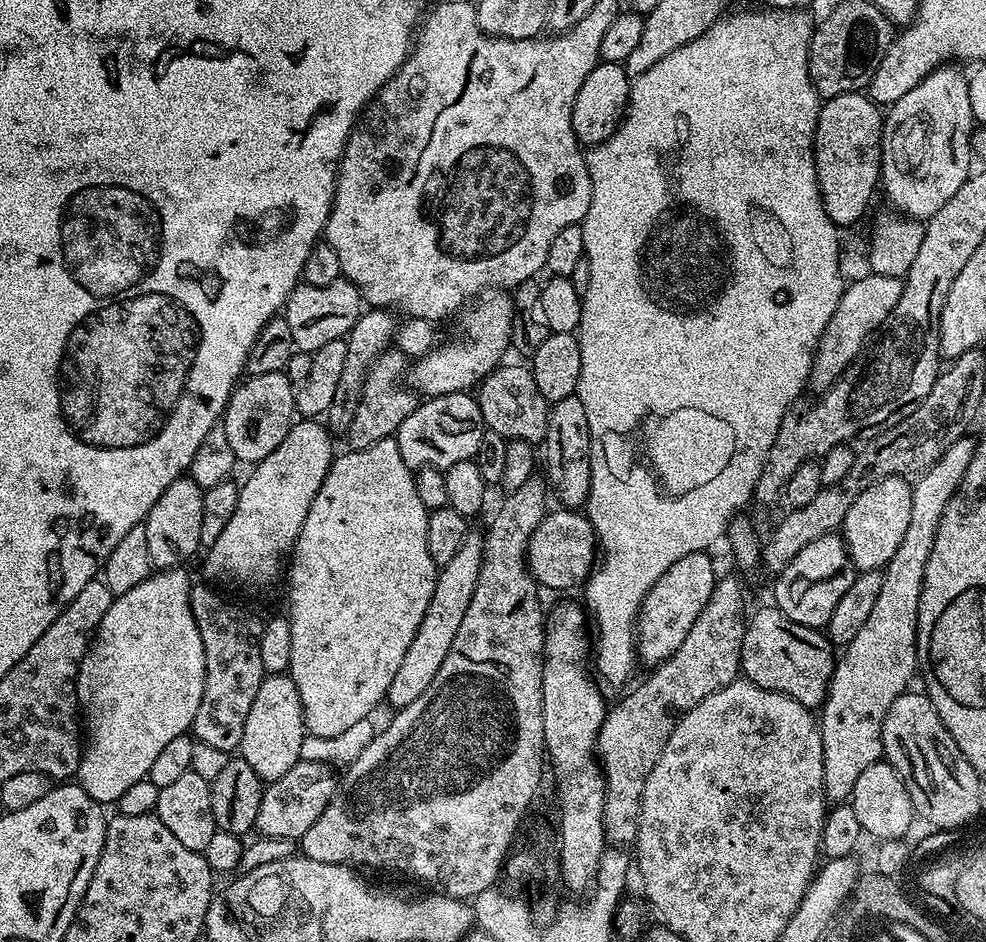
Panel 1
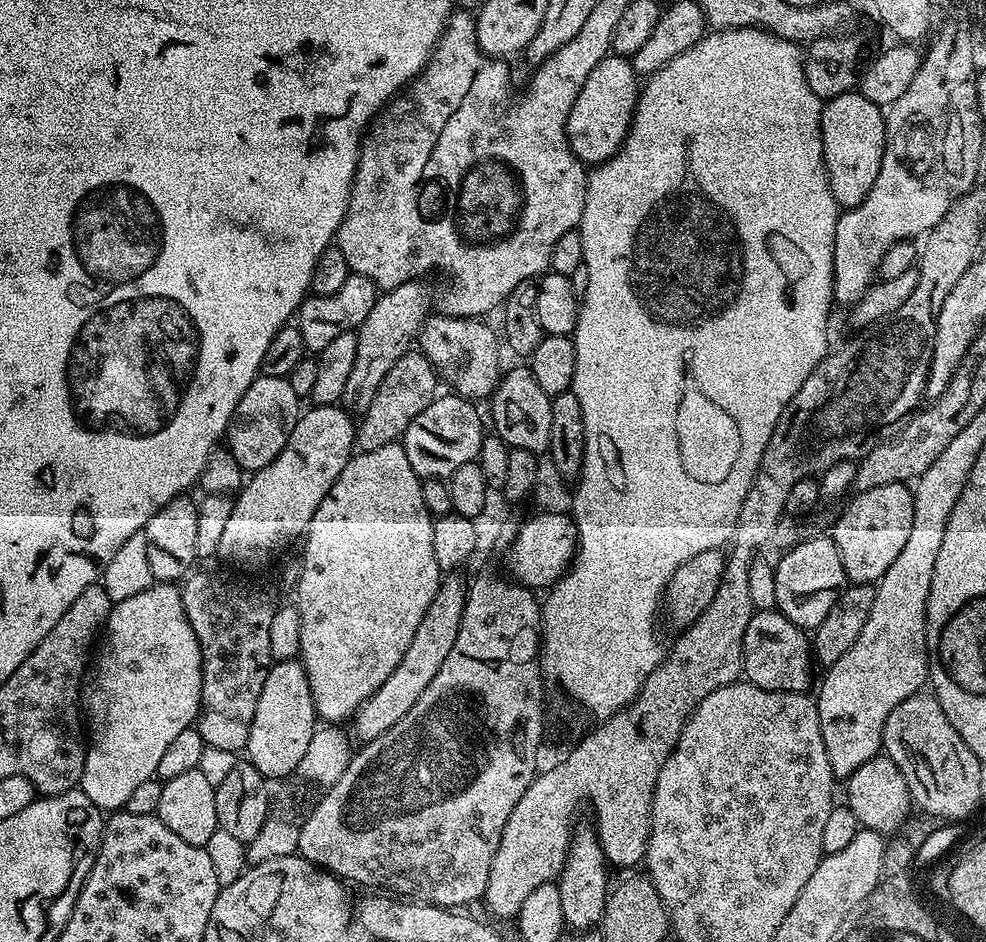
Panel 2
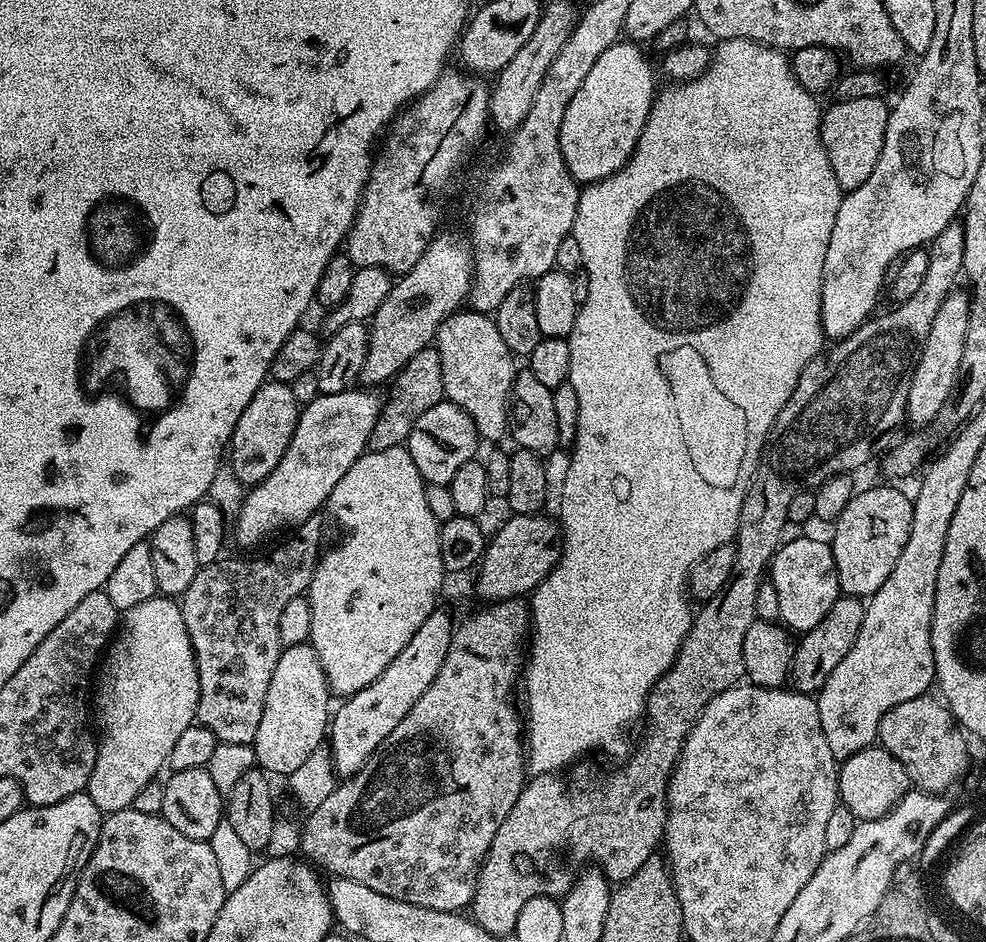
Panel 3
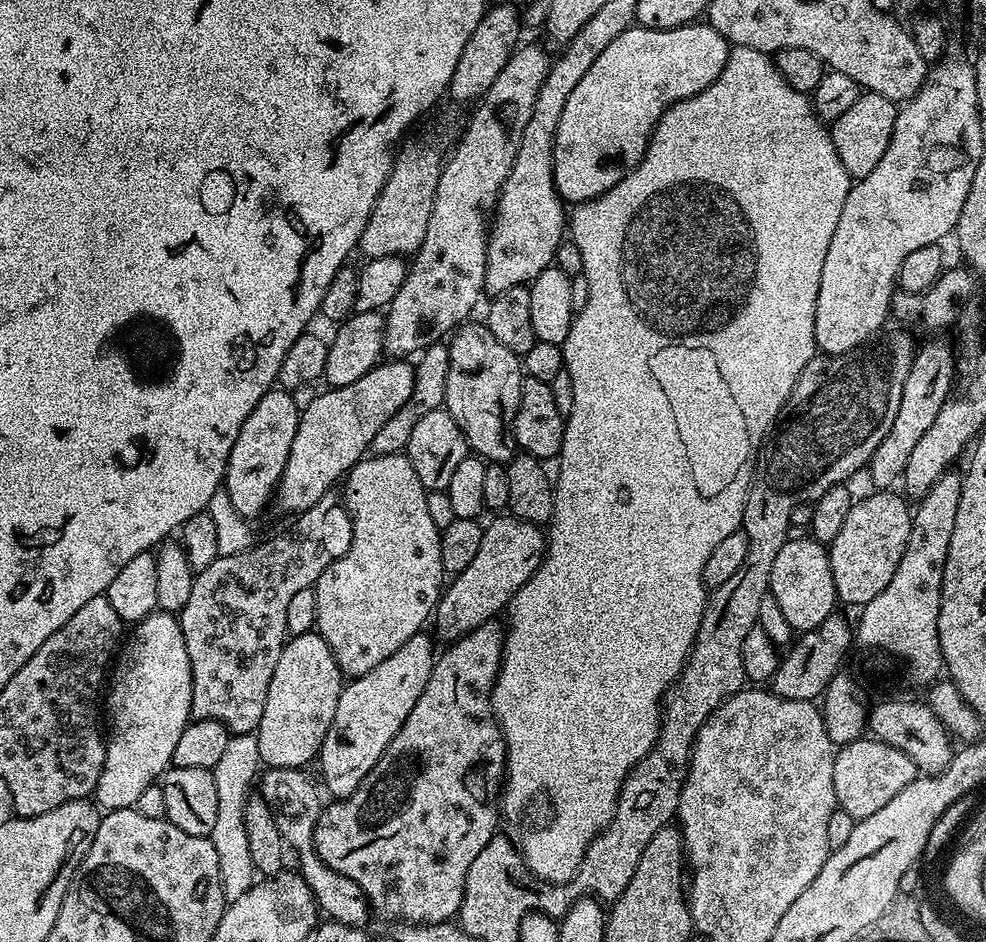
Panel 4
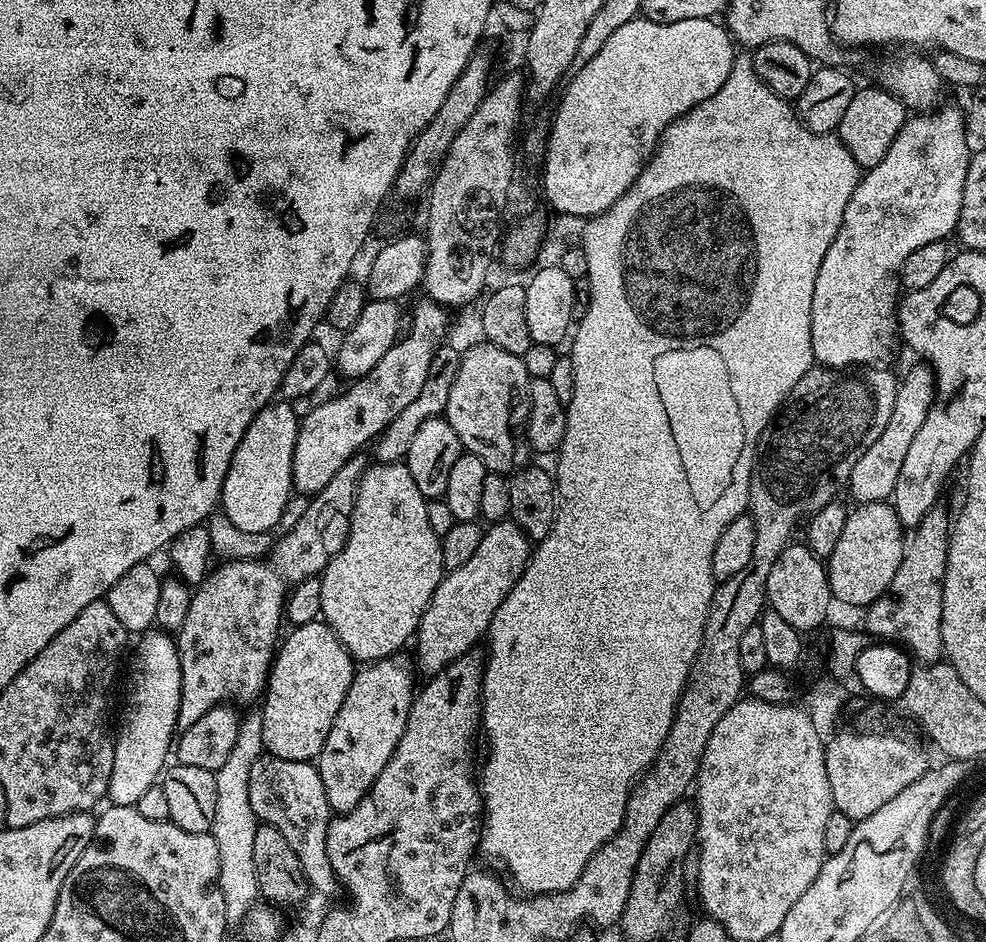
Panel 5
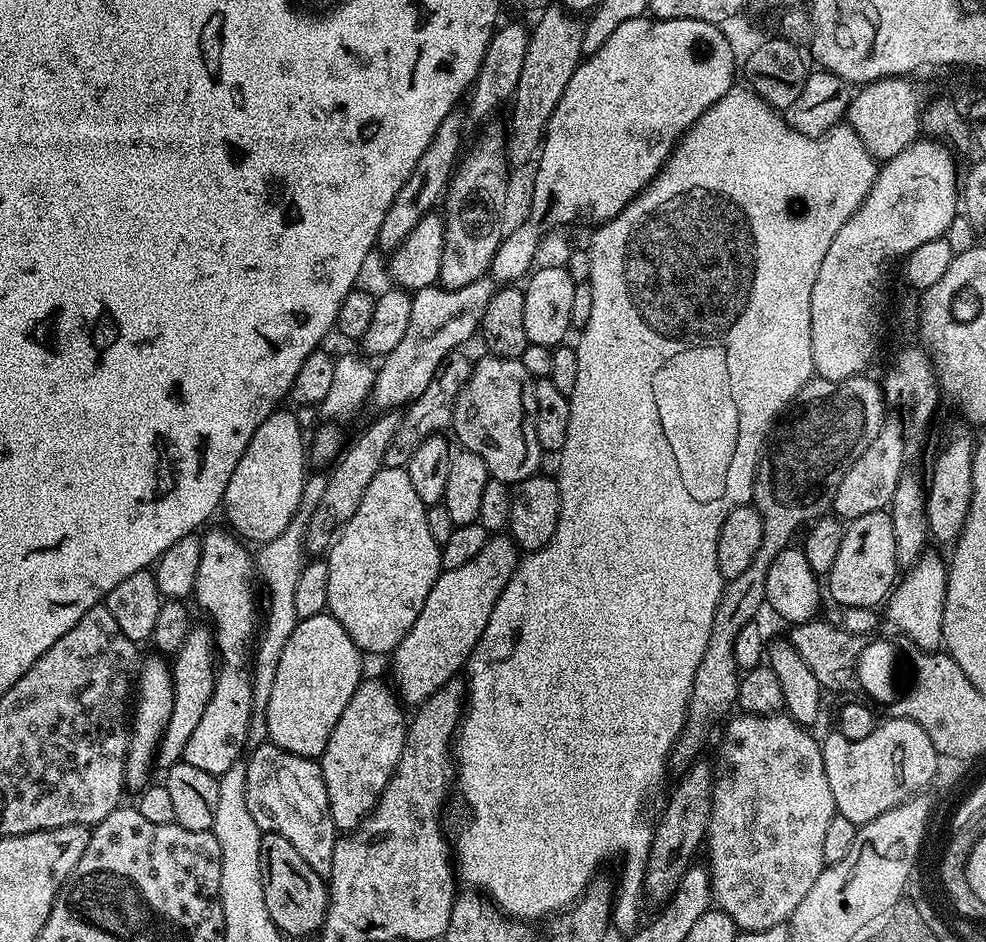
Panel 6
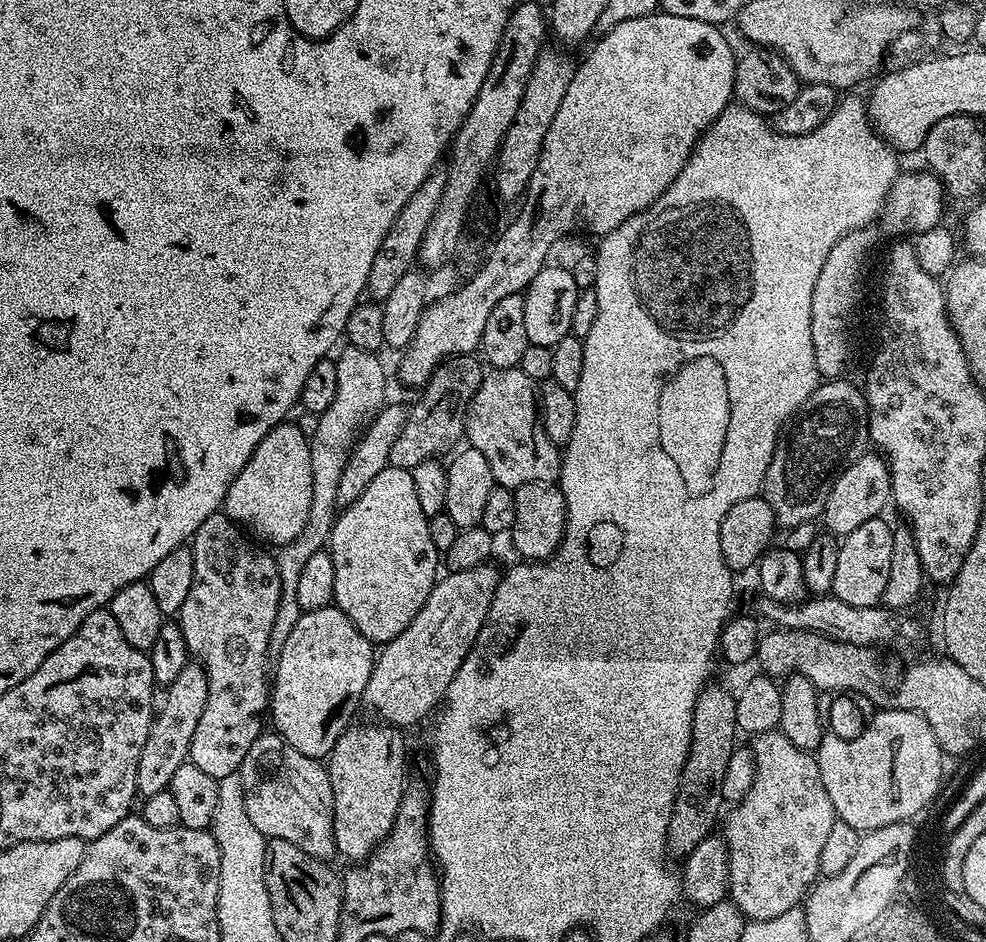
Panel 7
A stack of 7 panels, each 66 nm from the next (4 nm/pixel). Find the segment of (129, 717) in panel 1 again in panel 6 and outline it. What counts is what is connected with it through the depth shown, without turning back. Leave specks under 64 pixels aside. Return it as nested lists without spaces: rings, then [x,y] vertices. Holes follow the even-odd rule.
[[[152,654],[145,664],[143,661],[139,665],[138,679],[134,684],[134,711],[130,716],[130,735],[124,775],[124,783],[129,789],[143,790],[148,787],[150,783],[148,775],[154,772],[156,748],[160,745],[160,739],[166,730],[166,722],[170,722],[170,710],[174,710],[172,669],[167,659]]]

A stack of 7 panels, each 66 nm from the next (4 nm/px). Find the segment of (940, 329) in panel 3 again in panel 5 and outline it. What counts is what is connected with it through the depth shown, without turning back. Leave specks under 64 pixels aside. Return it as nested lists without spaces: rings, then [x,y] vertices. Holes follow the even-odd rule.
[[[919,362],[905,376],[899,377],[894,398],[894,410],[890,410],[890,422],[886,422],[886,430],[878,434],[872,443],[854,462],[854,470],[846,481],[847,491],[852,491],[856,504],[869,504],[879,500],[887,501],[894,490],[894,482],[898,482],[898,473],[902,471],[902,462],[910,451],[910,442],[914,442],[914,434],[926,422],[926,414],[930,414],[930,406],[936,397],[936,374],[927,363]]]

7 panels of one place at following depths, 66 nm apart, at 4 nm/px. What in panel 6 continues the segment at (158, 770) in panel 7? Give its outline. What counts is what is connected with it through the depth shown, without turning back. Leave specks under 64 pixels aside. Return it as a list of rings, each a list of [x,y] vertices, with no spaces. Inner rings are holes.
[[[193,626],[188,631],[186,642],[182,642],[182,650],[174,654],[170,667],[174,686],[174,710],[170,710],[170,722],[166,722],[166,730],[156,748],[154,761],[155,767],[161,770],[181,763],[186,742],[190,734],[194,734],[194,726],[198,726],[203,712],[206,711],[206,702],[210,702],[212,697],[218,671],[218,653],[211,631],[207,627]]]

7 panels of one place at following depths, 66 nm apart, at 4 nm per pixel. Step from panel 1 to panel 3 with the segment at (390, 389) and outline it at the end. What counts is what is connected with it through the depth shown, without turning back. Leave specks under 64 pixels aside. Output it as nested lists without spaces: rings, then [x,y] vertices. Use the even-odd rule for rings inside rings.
[[[435,347],[424,348],[394,378],[396,389],[392,392],[392,397],[386,400],[378,414],[378,422],[374,422],[374,430],[370,430],[368,448],[373,452],[378,450],[390,450],[399,448],[405,443],[414,430],[414,422],[430,410],[430,406],[440,403],[445,399],[444,387],[442,386],[442,358],[438,358]]]

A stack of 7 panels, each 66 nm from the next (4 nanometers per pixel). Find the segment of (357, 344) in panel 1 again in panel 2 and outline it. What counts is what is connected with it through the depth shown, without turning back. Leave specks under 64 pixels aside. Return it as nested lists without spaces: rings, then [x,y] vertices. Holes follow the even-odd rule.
[[[423,279],[408,280],[402,286],[381,291],[374,302],[374,310],[366,314],[366,322],[362,322],[359,328],[355,329],[358,350],[354,353],[354,366],[350,369],[346,390],[342,390],[339,399],[339,403],[349,413],[363,414],[367,410],[370,402],[374,402],[374,394],[378,394],[378,386],[382,386],[382,378],[386,378],[386,374],[394,370],[394,362],[398,362],[398,358],[402,358],[402,354],[406,354],[417,343],[420,327],[430,315],[428,307],[431,304],[433,307],[434,304],[434,292],[432,296],[431,290],[424,283]]]

